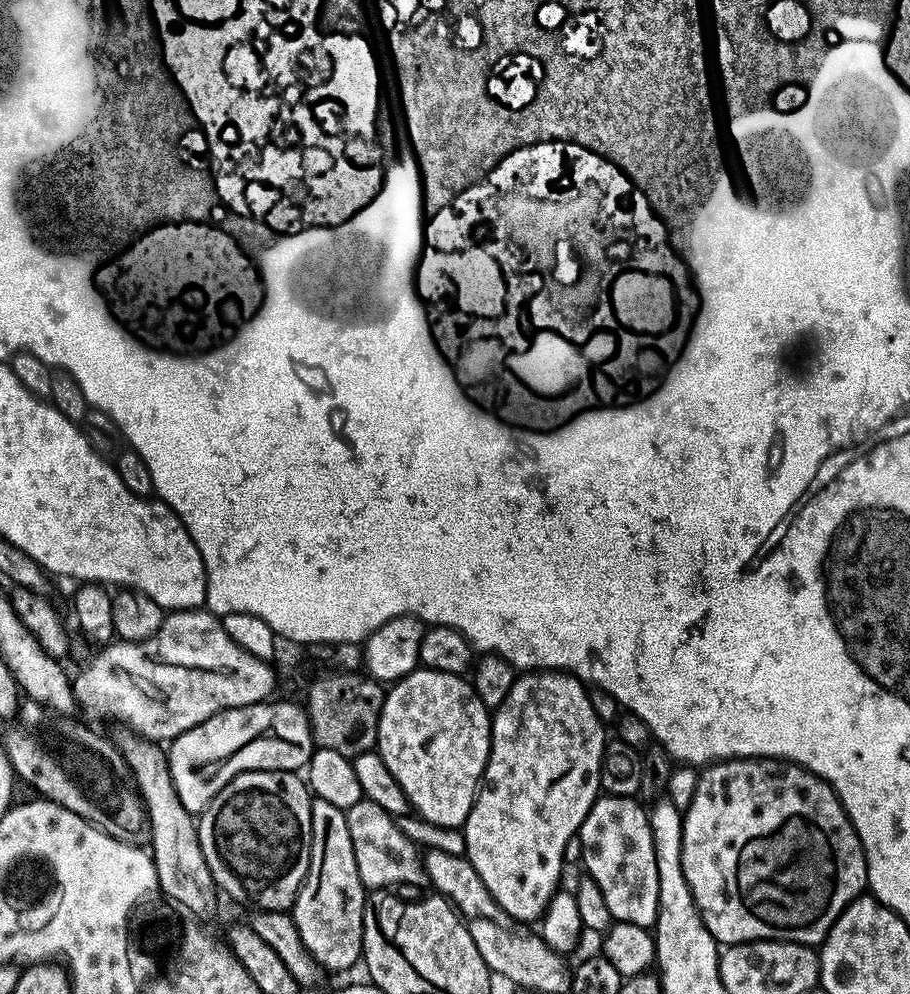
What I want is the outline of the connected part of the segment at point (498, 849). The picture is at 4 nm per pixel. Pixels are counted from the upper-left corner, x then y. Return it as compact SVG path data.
M530 672L517 675L513 682L513 688L506 695L505 701L499 708L495 709L492 718L492 753L488 755L484 779L479 792L476 793L474 806L462 829L462 835L464 835L462 852L463 855L467 856L470 866L474 866L474 870L478 870L478 878L482 878L482 882L486 882L486 890L490 890L494 902L498 902L498 906L502 906L502 910L506 910L506 914L510 914L515 920L521 922L539 921L553 896L561 887L560 875L566 871L564 863L566 842L570 842L570 838L578 835L586 814L590 814L597 796L601 795L602 792L600 767L606 743L604 732L606 732L606 725L600 721L594 710L589 689L580 679L576 676L569 676L567 672Z

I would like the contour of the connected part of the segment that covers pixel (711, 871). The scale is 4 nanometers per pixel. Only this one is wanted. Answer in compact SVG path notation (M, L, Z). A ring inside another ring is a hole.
M728 760L711 764L699 773L693 801L683 813L682 874L686 874L686 886L690 886L690 894L694 894L694 902L702 914L702 922L706 922L706 930L710 930L712 937L721 946L755 940L789 940L795 944L819 946L846 906L850 906L850 902L854 902L867 889L868 867L864 847L836 791L825 780L797 764L789 764L786 760Z

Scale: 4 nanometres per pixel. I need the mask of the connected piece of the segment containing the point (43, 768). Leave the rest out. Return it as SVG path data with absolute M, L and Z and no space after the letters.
M21 703L14 720L16 725L2 736L13 772L21 781L25 780L30 787L37 788L40 791L37 793L43 799L66 806L66 810L78 814L83 820L89 820L114 839L139 841L139 836L149 831L148 812L144 809L144 799L140 797L140 792L136 789L128 763L122 758L122 754L109 737L107 740L106 737L91 732L86 725L72 719L76 718L53 712L52 709L44 708L40 704Z

